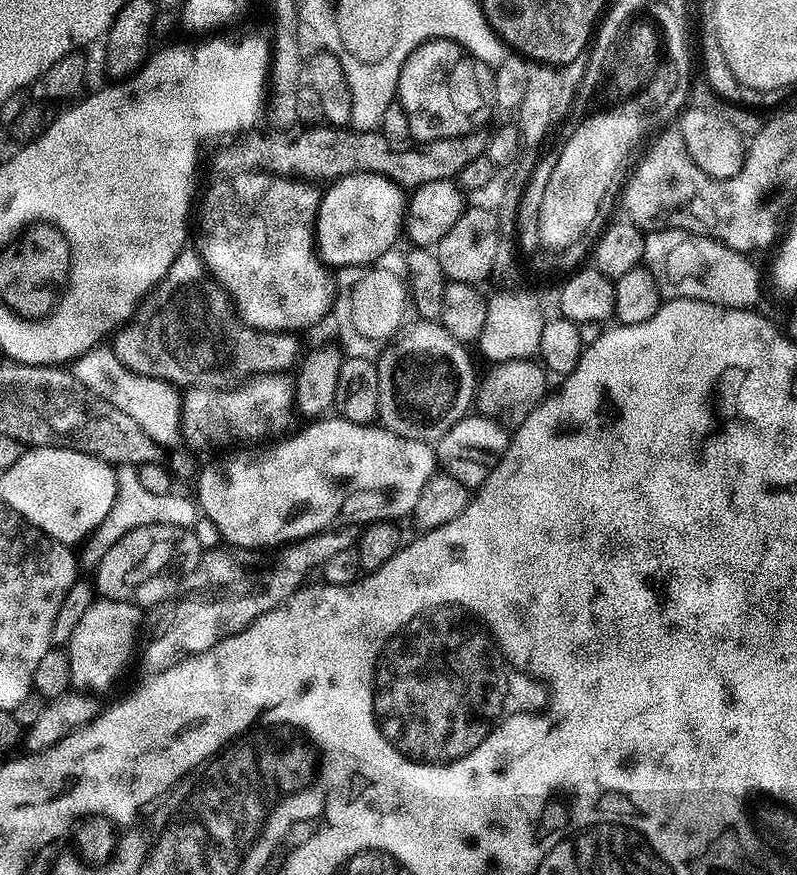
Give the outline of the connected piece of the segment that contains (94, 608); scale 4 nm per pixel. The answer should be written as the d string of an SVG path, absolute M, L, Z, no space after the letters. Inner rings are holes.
M96 598L79 619L66 645L73 685L80 690L108 687L131 658L139 632L141 635L142 609L139 604Z

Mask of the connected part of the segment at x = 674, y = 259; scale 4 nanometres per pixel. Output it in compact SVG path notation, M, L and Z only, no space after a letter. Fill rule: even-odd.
M657 228L649 231L644 238L643 267L648 268L650 274L654 274L661 297L670 300L690 298L727 308L755 309L756 299L760 296L760 284L756 281L756 268L748 260L751 259L745 253L734 250L729 244L681 228Z

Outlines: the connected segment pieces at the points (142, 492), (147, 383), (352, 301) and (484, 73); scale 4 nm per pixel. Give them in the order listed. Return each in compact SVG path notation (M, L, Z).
M121 464L116 468L116 497L114 506L110 506L110 514L99 526L92 531L91 536L83 541L82 549L78 556L79 563L88 567L88 570L95 569L100 559L130 530L138 530L138 526L150 526L151 524L169 524L170 526L182 526L183 528L195 529L198 523L198 508L184 496L179 496L175 491L170 494L153 494L142 486L142 481L138 479L136 468L131 464Z
M97 346L91 348L86 354L82 354L71 365L70 371L88 387L94 394L102 397L106 402L118 406L122 414L130 414L150 438L154 438L161 446L168 446L175 440L181 439L180 430L180 405L182 403L182 392L177 385L171 384L169 380L159 380L138 374L127 368L117 358L115 351L108 346Z
M392 249L372 264L358 264L337 271L337 297L332 316L336 318L339 343L347 357L377 359L402 330L406 312L410 310L410 295L407 280L400 280L407 278L407 271L392 272L397 252Z
M427 40L417 46L400 71L396 94L410 118L410 134L416 142L450 139L483 129L496 108L493 69L473 60L453 40Z

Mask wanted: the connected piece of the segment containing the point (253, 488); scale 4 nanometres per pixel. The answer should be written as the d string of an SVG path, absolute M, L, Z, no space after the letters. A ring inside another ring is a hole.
M320 418L312 422L309 428L301 430L297 436L289 435L281 439L273 448L268 448L261 454L257 460L248 460L244 456L232 456L229 460L220 460L217 464L208 464L199 469L200 485L197 486L196 492L200 495L198 499L198 508L201 513L214 526L218 526L221 541L225 545L233 548L250 548L253 550L275 550L291 541L301 540L307 536L313 536L319 532L325 532L328 528L334 528L342 524L371 524L374 520L399 521L399 516L411 517L415 510L415 503L418 500L418 494L422 488L429 482L430 478L438 472L436 463L436 454L433 445L427 440L415 440L414 438L400 437L392 433L390 429L376 424L355 424L343 418L328 420L329 418Z

